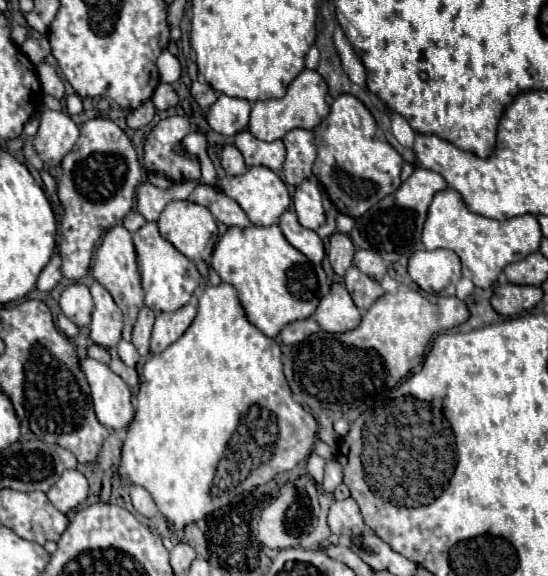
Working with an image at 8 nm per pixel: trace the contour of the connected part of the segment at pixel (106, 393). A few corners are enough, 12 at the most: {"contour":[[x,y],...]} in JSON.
{"contour":[[95,358],[79,364],[97,420],[113,430],[133,418],[129,386]]}

